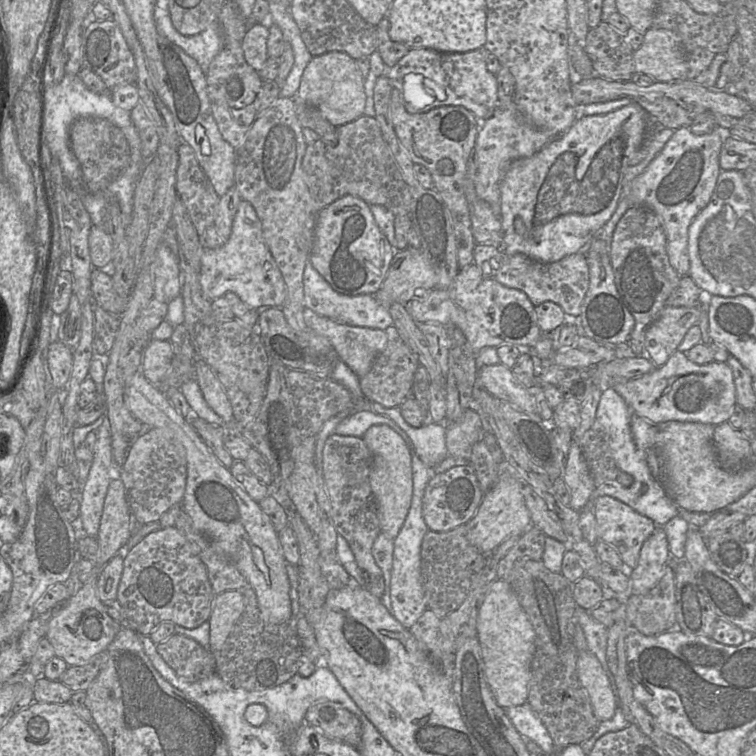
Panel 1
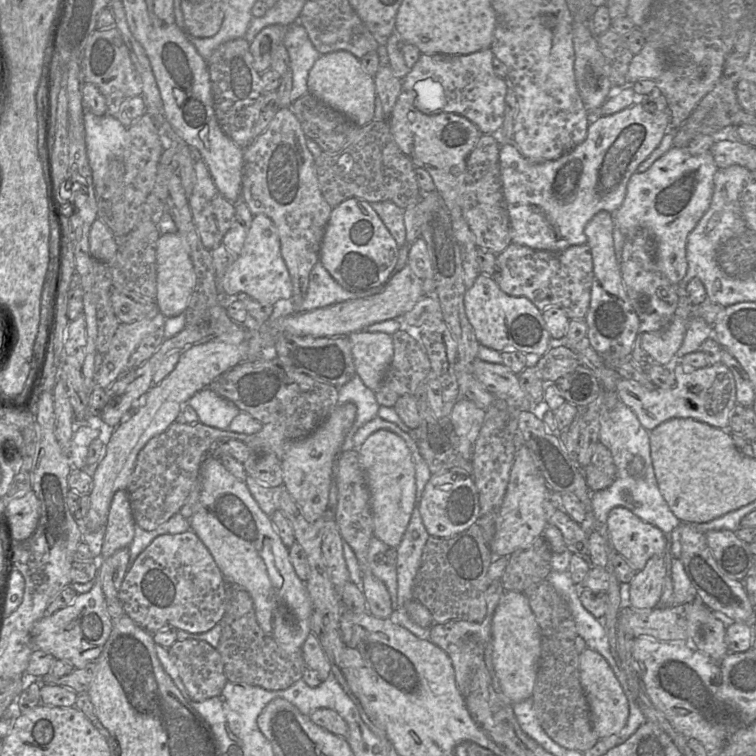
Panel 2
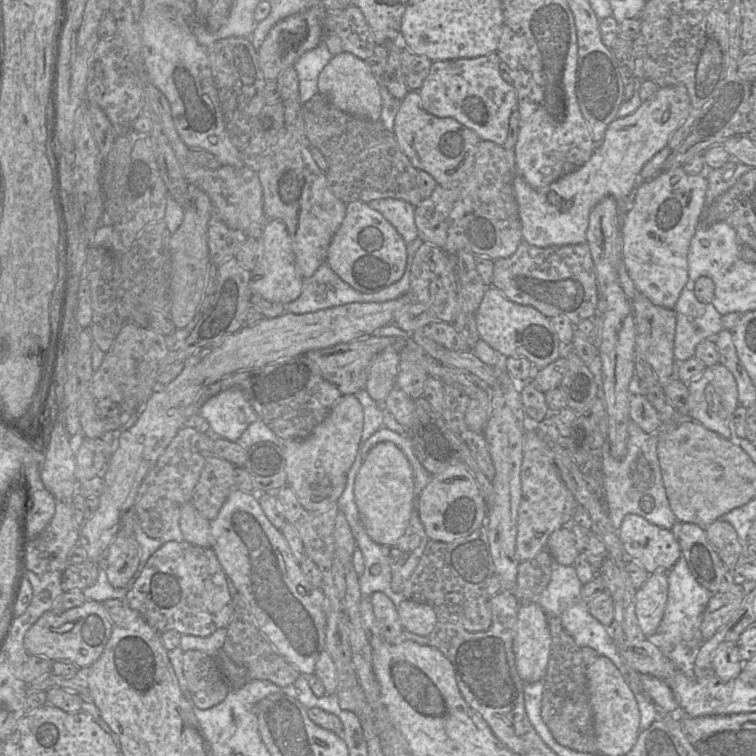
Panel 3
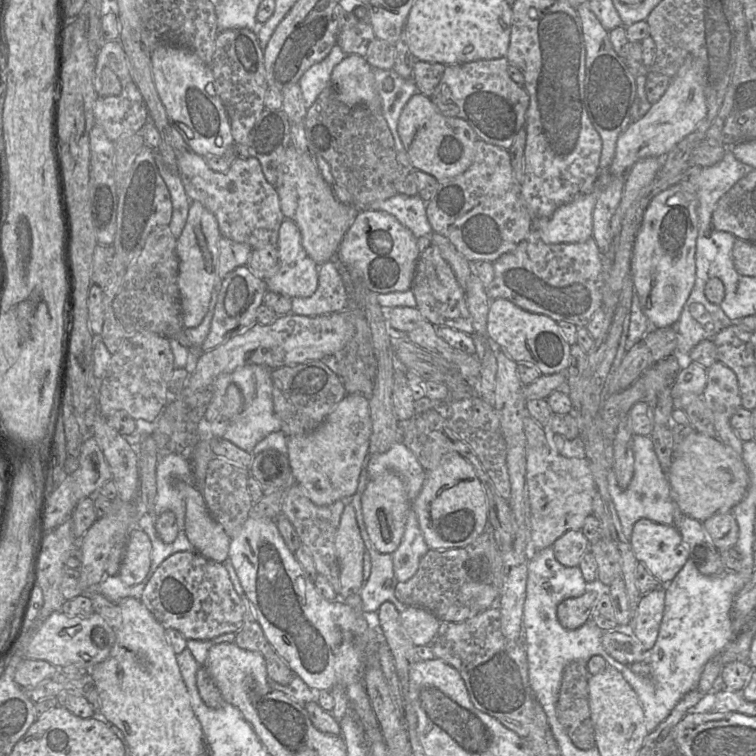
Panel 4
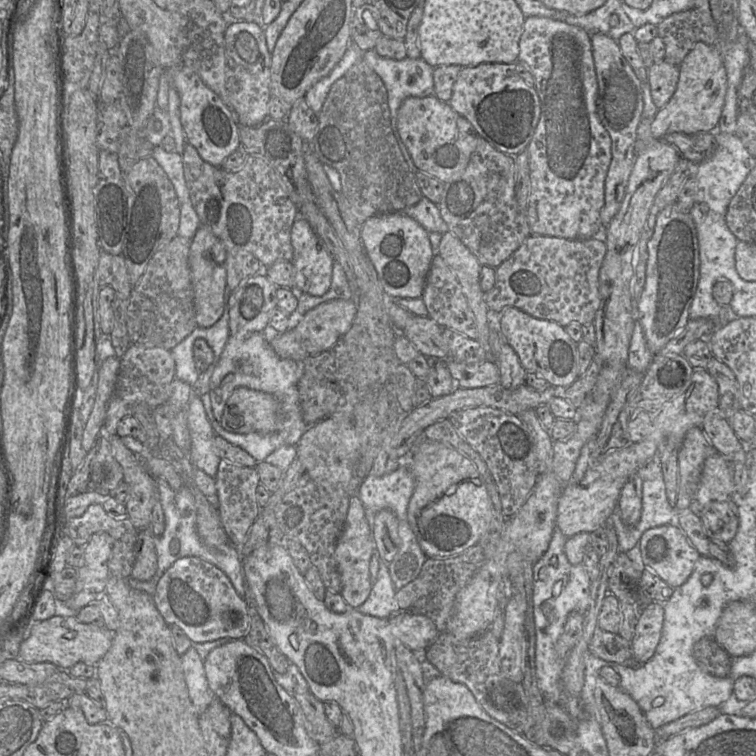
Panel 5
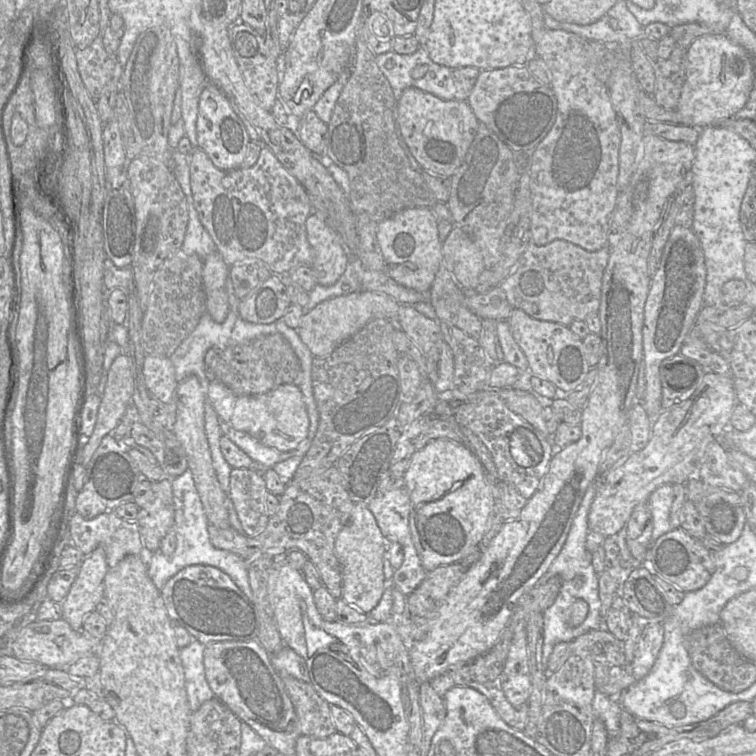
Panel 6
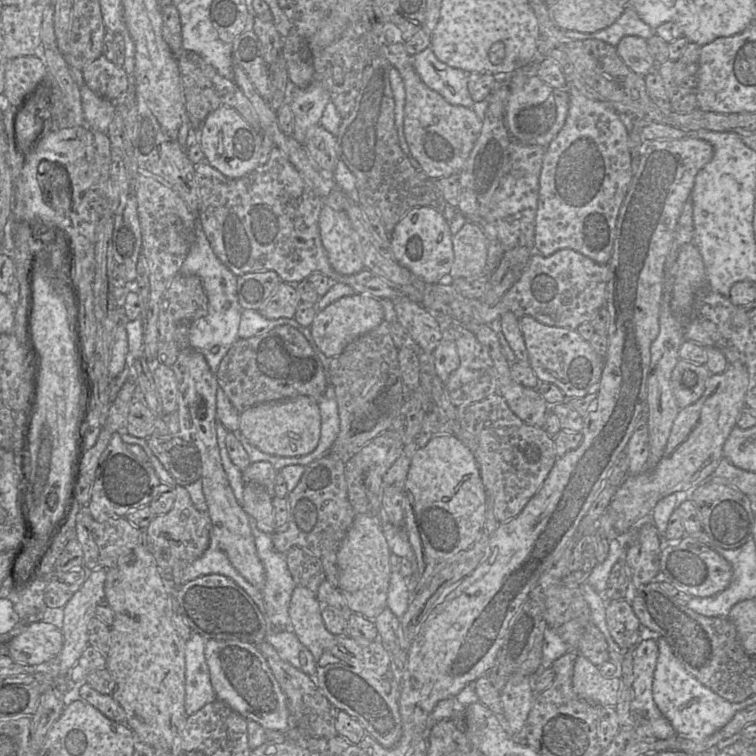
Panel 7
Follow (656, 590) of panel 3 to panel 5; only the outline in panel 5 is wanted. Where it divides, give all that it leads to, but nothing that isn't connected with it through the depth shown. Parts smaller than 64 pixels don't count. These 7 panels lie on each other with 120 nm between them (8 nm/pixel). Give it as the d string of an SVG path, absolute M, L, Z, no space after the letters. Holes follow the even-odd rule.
M653 601L643 608L631 641L633 657L644 664L654 655L661 638L664 620L663 604Z

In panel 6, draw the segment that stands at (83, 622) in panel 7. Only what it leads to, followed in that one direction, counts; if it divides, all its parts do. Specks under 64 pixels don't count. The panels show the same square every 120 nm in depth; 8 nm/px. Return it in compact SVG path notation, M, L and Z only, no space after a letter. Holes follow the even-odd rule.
M97 547L85 556L79 574L61 603L61 614L73 630L83 632L85 617L96 609L104 597L104 580L109 570L105 551Z

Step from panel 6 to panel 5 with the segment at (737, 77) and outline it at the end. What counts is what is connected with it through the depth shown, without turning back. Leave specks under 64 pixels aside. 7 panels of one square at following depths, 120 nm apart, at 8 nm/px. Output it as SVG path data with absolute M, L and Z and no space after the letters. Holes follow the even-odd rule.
M704 42L695 43L679 66L679 80L668 103L658 109L651 121L651 133L655 139L664 139L674 132L694 134L715 132L724 106L727 91L727 74L723 56Z

